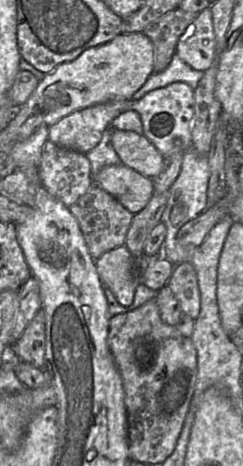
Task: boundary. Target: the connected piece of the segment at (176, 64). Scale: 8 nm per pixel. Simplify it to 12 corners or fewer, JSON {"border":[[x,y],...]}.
{"border":[[175,53],[169,66],[154,72],[134,93],[138,100],[175,82],[195,90],[204,72]]}

